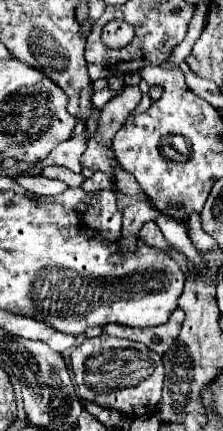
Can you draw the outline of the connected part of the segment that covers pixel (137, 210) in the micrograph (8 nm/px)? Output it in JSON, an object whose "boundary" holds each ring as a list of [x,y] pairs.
{"boundary":[[[146,200],[142,202],[136,202],[134,206],[126,206],[126,210],[122,210],[122,216],[124,216],[124,236],[122,236],[122,246],[130,250],[130,246],[134,246],[134,240],[138,238],[138,232],[140,228],[150,222],[150,220],[156,220],[160,212],[148,204]]]}

